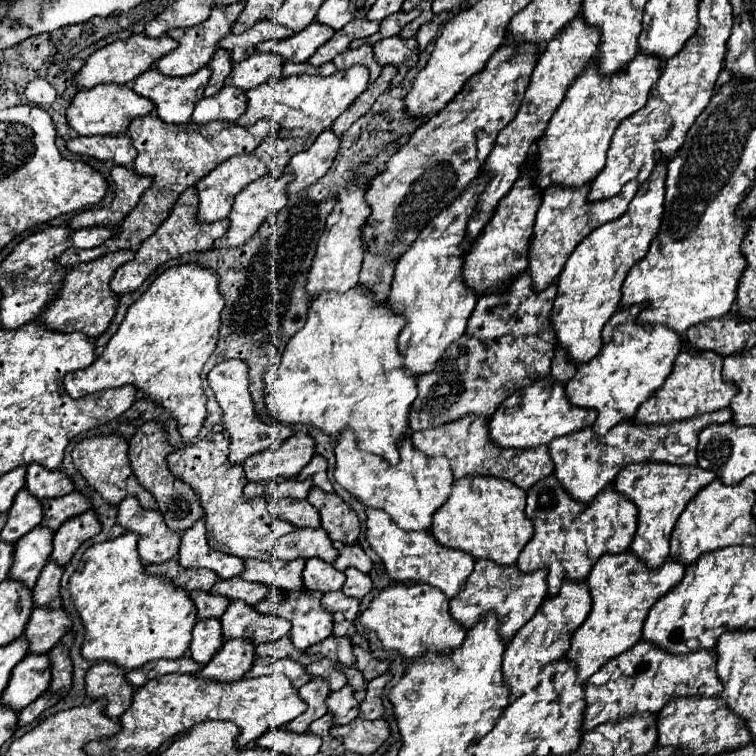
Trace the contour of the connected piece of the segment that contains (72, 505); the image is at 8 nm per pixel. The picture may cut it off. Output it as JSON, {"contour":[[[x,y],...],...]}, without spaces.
{"contour":[[[73,490],[71,494],[59,496],[59,498],[47,498],[43,500],[43,526],[57,530],[65,520],[83,514],[87,508],[91,508],[91,498],[83,496],[81,492]]]}

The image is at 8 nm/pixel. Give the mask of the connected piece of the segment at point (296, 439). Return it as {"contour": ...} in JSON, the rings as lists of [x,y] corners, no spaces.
{"contour":[[[297,432],[285,442],[249,456],[243,462],[243,468],[247,480],[251,482],[263,482],[277,474],[289,478],[297,476],[299,470],[305,464],[309,464],[313,454],[315,454],[315,440],[307,432]]]}

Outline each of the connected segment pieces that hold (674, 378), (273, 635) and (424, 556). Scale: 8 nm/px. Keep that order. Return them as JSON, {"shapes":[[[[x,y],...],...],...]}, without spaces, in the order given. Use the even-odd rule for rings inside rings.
{"shapes":[[[[711,350],[681,352],[665,384],[659,390],[655,390],[653,396],[647,398],[639,406],[635,414],[635,422],[637,424],[669,424],[669,422],[687,420],[697,414],[725,408],[731,402],[731,398],[737,394],[737,390],[731,382],[723,380],[721,370],[723,370],[723,356],[717,352],[711,352]]],[[[231,602],[221,616],[223,636],[231,638],[249,638],[255,644],[267,644],[291,630],[291,622],[273,614],[259,614],[247,602]]],[[[367,508],[365,524],[367,524],[367,540],[369,540],[371,548],[383,560],[391,580],[425,582],[425,584],[431,584],[431,586],[439,588],[441,592],[445,592],[447,598],[453,598],[461,590],[461,586],[469,578],[469,574],[473,572],[475,560],[471,558],[471,554],[461,552],[461,550],[451,550],[447,546],[439,546],[439,542],[431,534],[431,530],[419,530],[419,532],[401,530],[389,518],[389,514],[379,508]]]]}

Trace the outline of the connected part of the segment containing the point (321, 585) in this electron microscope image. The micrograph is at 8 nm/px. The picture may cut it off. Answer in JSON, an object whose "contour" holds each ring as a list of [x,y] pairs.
{"contour":[[[321,558],[307,560],[303,570],[303,586],[307,590],[319,590],[319,592],[341,590],[343,582],[345,582],[345,574],[339,572],[333,564]]]}

